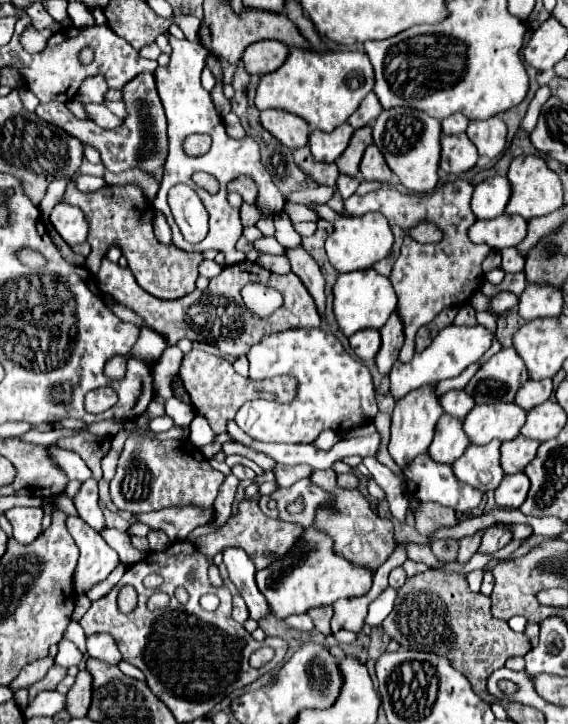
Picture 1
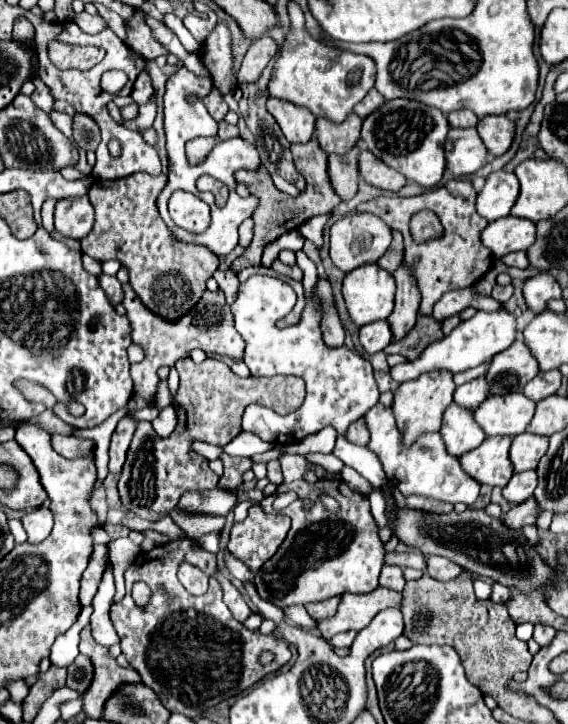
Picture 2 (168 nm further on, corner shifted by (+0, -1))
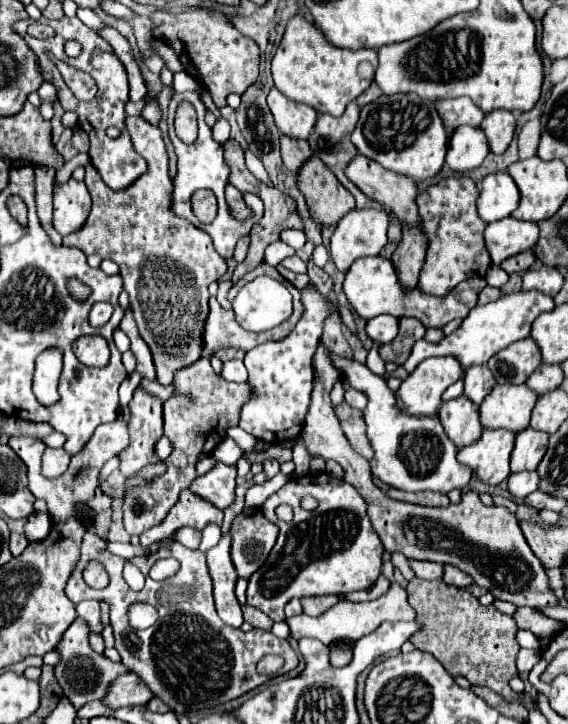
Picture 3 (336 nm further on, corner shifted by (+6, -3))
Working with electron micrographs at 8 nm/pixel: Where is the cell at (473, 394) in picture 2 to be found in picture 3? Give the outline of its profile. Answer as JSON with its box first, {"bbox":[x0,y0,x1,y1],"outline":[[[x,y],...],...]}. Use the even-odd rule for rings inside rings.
{"bbox":[464,366,494,406],"outline":[[[470,366],[464,372],[464,396],[472,400],[476,406],[482,404],[482,400],[490,394],[494,388],[494,378],[488,366]]]}

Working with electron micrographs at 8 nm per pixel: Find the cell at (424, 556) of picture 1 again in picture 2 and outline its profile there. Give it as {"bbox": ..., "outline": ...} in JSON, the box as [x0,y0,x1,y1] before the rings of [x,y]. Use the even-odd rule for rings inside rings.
{"bbox":[426,556,464,582],"outline":[[[428,556],[426,558],[426,572],[436,580],[448,582],[448,580],[458,578],[464,570],[462,570],[462,566],[450,562],[450,560],[442,560],[442,556]]]}

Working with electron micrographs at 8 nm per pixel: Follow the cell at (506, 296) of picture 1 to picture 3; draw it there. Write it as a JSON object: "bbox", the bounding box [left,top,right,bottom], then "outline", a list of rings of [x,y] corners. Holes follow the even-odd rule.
{"bbox":[342,256,486,328],"outline":[[[368,256],[368,258],[356,260],[350,266],[342,288],[344,288],[344,294],[346,294],[352,310],[364,320],[370,320],[380,314],[390,314],[396,318],[418,318],[426,328],[442,328],[446,322],[450,322],[454,318],[466,318],[466,314],[478,304],[478,294],[484,286],[486,286],[484,278],[468,278],[460,286],[452,288],[444,298],[428,296],[428,294],[422,294],[420,290],[408,290],[411,293],[404,295],[392,262],[382,256]]]}

